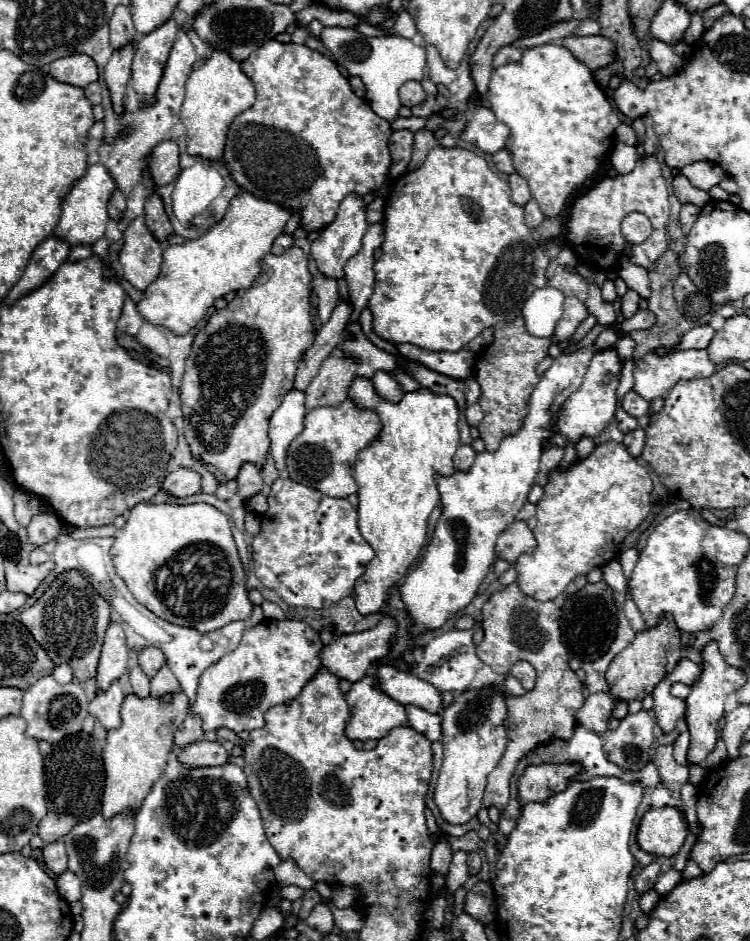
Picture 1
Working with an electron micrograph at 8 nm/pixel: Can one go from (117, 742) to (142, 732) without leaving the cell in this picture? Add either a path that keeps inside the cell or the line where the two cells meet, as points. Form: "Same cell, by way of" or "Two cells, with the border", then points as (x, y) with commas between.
Same cell, by way of (119, 736)

